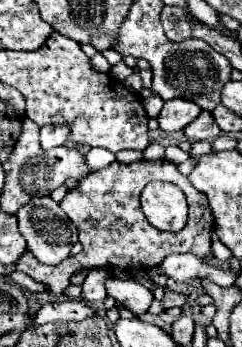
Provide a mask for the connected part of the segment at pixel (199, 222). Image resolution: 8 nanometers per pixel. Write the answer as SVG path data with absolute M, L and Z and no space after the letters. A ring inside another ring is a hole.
M142 159L136 163L128 163L128 165L114 161L110 167L102 171L88 173L88 177L84 177L76 189L68 191L60 207L66 211L70 221L78 227L84 255L80 253L72 255L60 265L50 267L50 265L40 265L40 261L36 261L36 257L32 257L32 253L26 251L24 257L16 265L18 271L24 271L32 279L46 283L48 291L52 291L54 295L62 295L62 291L70 285L72 273L80 269L120 267L126 271L136 271L136 269L158 267L160 261L168 255L168 251L188 251L202 259L212 253L210 235L214 227L214 217L210 213L208 201L204 193L192 187L192 183L168 159L158 159L158 161ZM166 179L170 179L170 183L176 183L184 191L188 199L188 207L190 207L188 223L178 233L166 233L166 231L158 231L156 227L152 227L146 221L142 207L140 207L140 193L146 187L146 183L166 181Z

